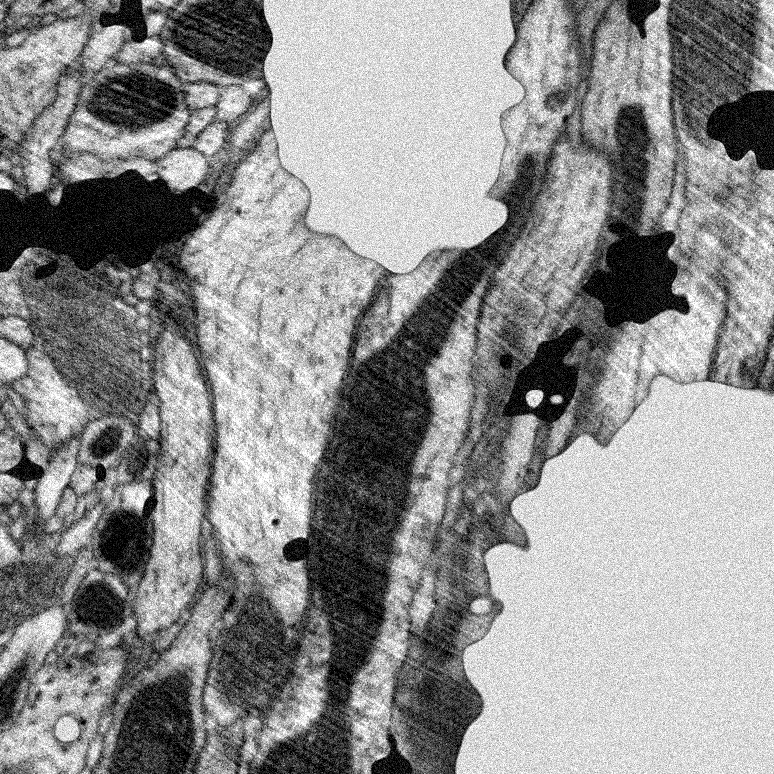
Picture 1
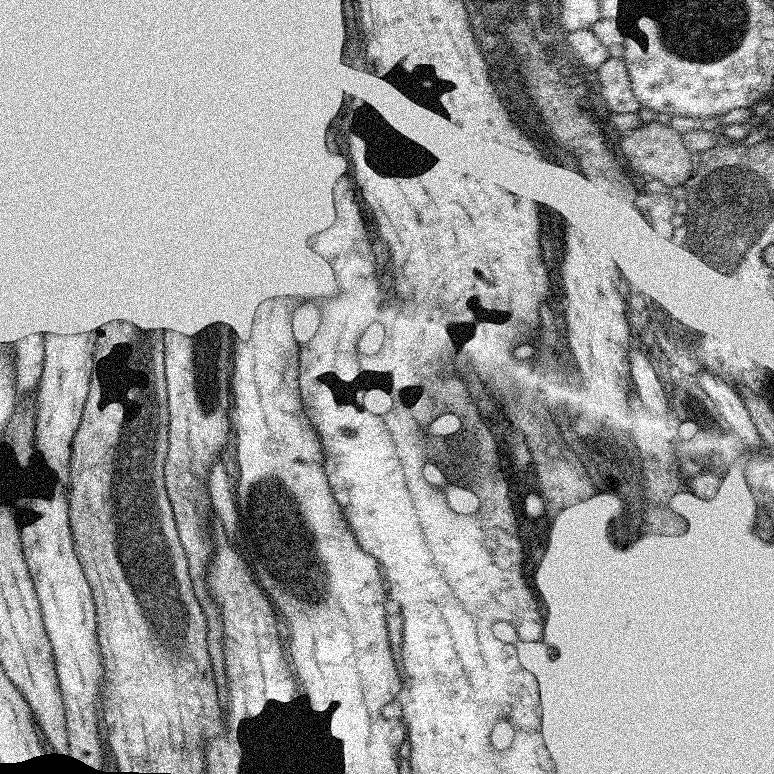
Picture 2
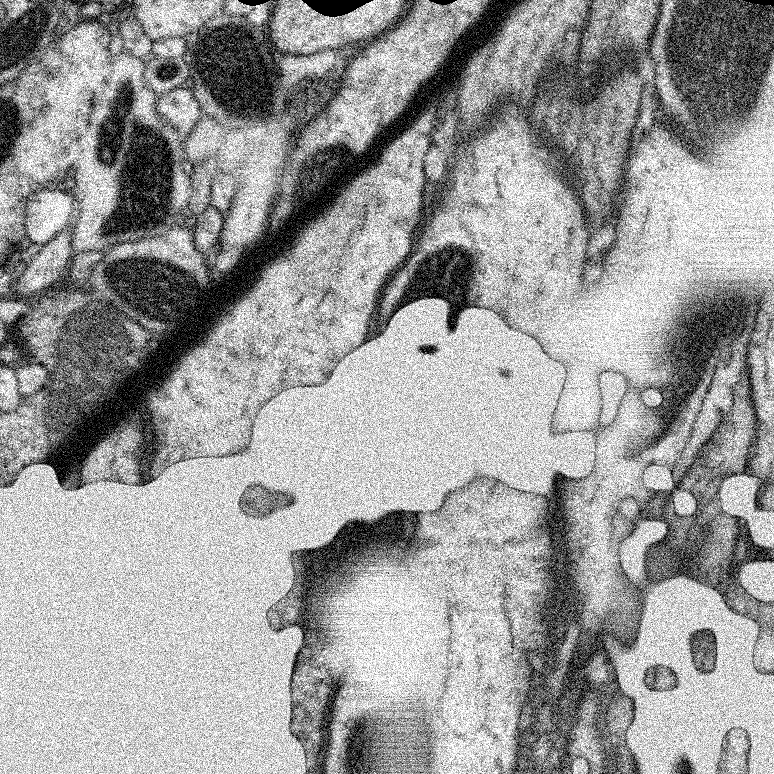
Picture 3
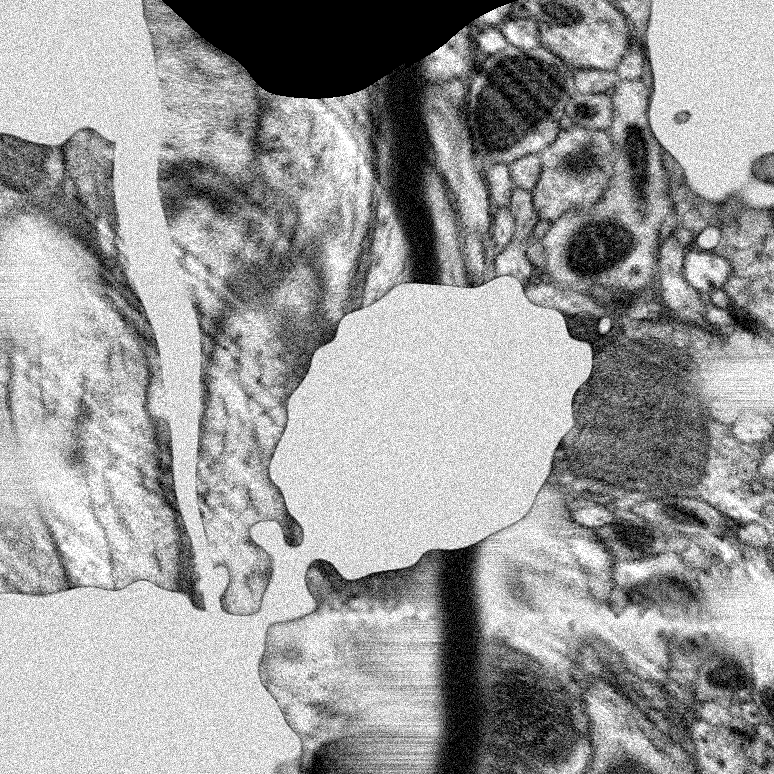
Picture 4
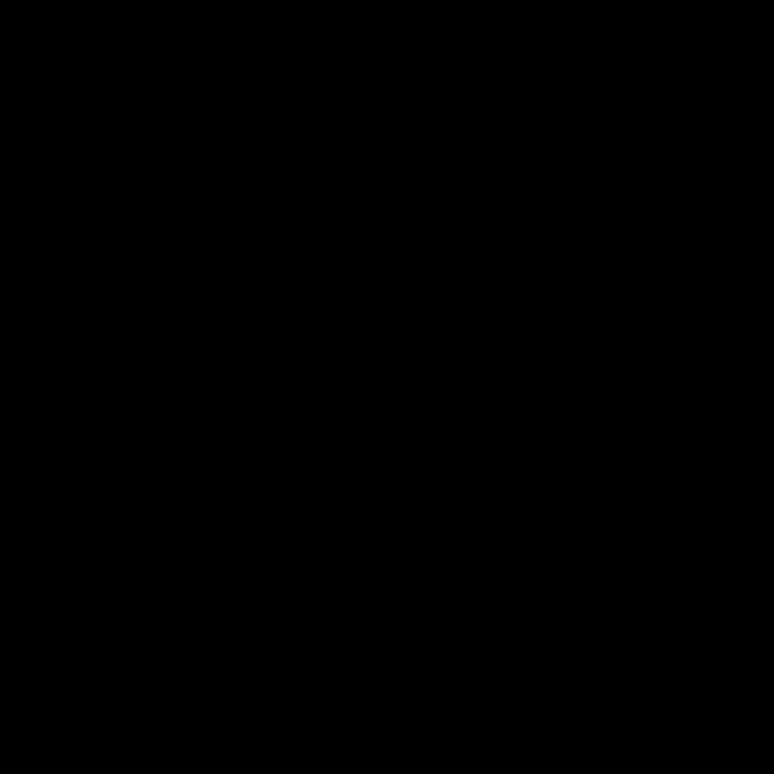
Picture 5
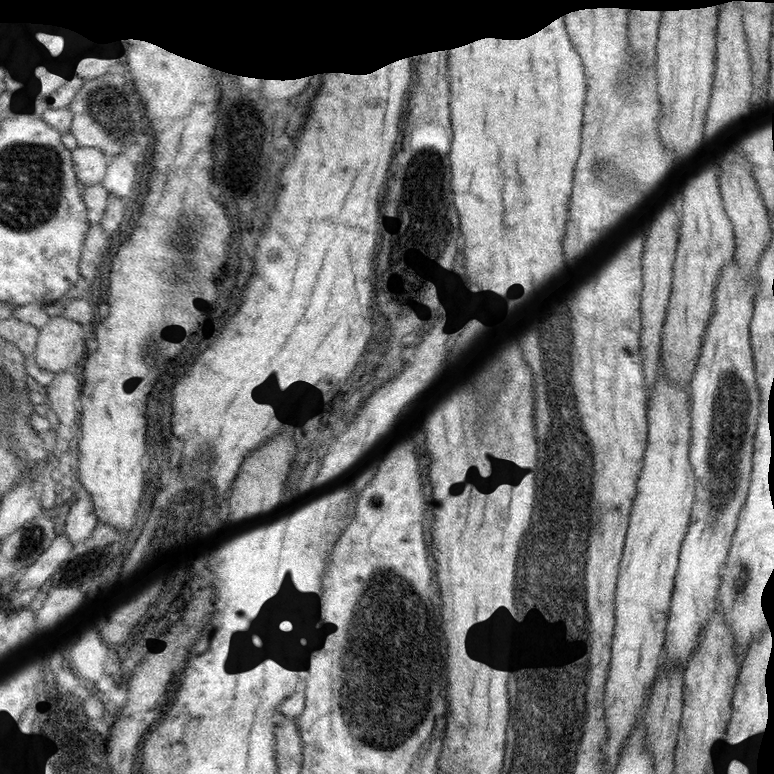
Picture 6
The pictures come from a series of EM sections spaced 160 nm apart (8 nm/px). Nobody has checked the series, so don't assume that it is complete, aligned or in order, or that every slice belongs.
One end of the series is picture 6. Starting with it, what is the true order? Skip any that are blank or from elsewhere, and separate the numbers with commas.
6, 2, 1, 4, 3

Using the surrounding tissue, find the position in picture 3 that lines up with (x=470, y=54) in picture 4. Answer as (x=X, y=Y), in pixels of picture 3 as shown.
(x=283, y=19)

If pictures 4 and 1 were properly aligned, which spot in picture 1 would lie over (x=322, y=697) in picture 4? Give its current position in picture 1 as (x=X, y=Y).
(x=464, y=619)

